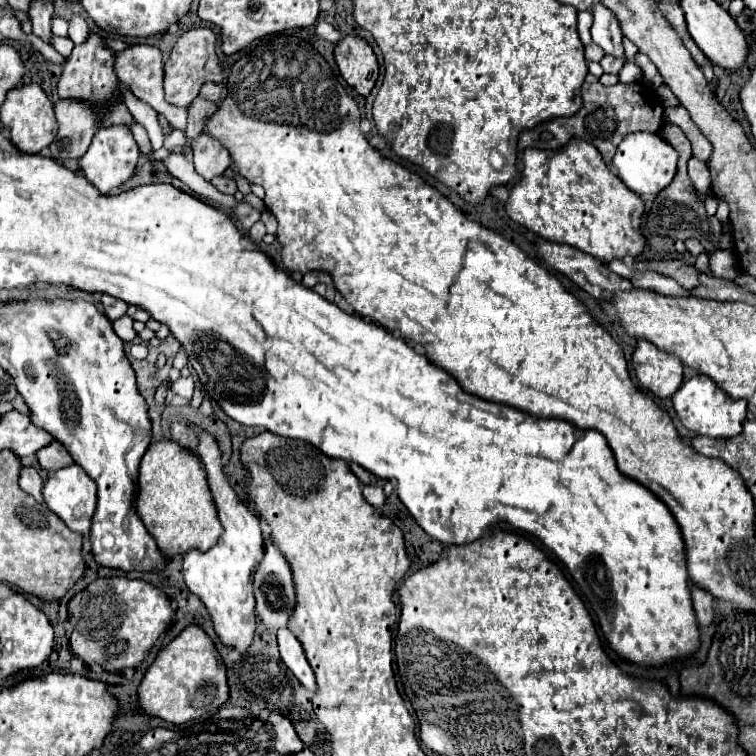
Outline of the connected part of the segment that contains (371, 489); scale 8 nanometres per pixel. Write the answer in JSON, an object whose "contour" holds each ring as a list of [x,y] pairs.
{"contour":[[[365,486],[363,488],[363,496],[365,500],[373,506],[373,508],[381,508],[383,502],[385,502],[385,494],[383,494],[383,488],[377,488],[377,486]]]}

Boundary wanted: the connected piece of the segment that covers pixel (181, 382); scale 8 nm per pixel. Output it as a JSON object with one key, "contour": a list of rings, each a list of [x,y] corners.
{"contour":[[[189,376],[189,378],[175,380],[173,382],[173,392],[183,396],[183,398],[187,398],[187,400],[191,400],[191,396],[193,396],[193,378]]]}

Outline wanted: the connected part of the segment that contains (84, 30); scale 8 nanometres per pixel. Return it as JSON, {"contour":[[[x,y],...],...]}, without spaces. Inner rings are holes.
{"contour":[[[79,14],[73,16],[73,18],[69,20],[69,38],[71,38],[75,44],[81,44],[81,42],[85,42],[87,34],[89,34],[89,26],[87,26],[85,18],[79,16]]]}

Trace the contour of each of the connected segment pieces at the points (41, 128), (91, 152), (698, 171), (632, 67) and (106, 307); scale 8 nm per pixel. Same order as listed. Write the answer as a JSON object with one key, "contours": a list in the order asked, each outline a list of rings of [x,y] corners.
{"contours":[[[[21,84],[13,88],[1,106],[1,122],[11,132],[11,142],[27,154],[43,152],[53,142],[57,130],[53,104],[39,84]]],[[[125,124],[107,126],[101,132],[97,132],[89,150],[79,158],[79,170],[101,194],[107,194],[111,188],[117,188],[119,184],[127,182],[133,176],[137,158],[139,158],[139,146],[131,134],[131,128]]],[[[691,157],[687,162],[688,175],[695,184],[695,188],[701,192],[701,194],[707,195],[711,184],[711,175],[705,162],[698,160],[695,157]]],[[[627,60],[625,66],[619,72],[619,80],[621,82],[633,82],[633,80],[639,78],[639,74],[641,74],[641,68],[633,60]]],[[[109,294],[101,296],[101,306],[103,306],[103,312],[105,312],[105,316],[109,320],[117,320],[117,318],[121,318],[127,312],[127,304],[111,298]]]]}

